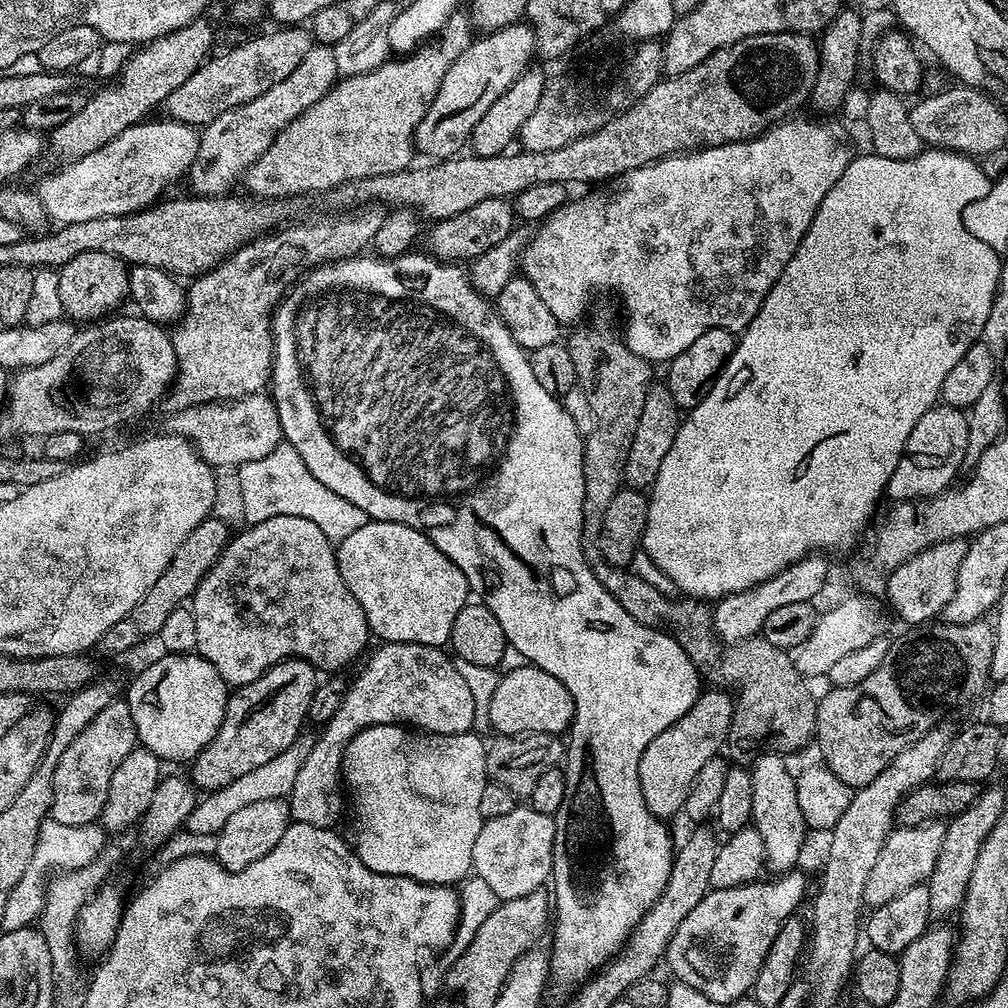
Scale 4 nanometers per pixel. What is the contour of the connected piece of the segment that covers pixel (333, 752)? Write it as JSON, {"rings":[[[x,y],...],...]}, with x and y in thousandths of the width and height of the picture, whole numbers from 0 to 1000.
{"rings":[[[384,637],[376,640],[378,643],[370,642],[364,648],[363,654],[356,660],[357,668],[348,672],[346,681],[341,687],[339,700],[320,719],[321,727],[310,739],[310,749],[302,757],[301,769],[306,770],[310,778],[302,782],[302,790],[291,789],[288,794],[288,806],[297,816],[316,817],[318,819],[328,818],[329,793],[333,790],[333,782],[327,778],[312,778],[319,774],[325,774],[329,769],[336,767],[339,762],[338,751],[341,742],[350,730],[357,727],[360,722],[375,720],[376,718],[400,718],[410,724],[427,726],[430,730],[445,730],[446,728],[458,728],[469,725],[471,716],[471,704],[469,689],[462,681],[461,674],[454,669],[450,654],[445,648],[440,648],[439,642],[429,643],[426,639],[386,639]]]}

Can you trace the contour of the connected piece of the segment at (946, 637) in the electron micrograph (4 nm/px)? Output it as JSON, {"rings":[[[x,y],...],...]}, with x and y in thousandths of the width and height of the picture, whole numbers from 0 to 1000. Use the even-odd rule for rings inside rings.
{"rings":[[[973,613],[961,619],[925,617],[903,627],[894,635],[884,636],[879,653],[861,673],[838,683],[822,682],[821,688],[813,691],[809,737],[813,737],[816,757],[820,762],[831,768],[831,772],[835,772],[835,776],[842,778],[846,784],[867,776],[867,772],[871,772],[871,768],[875,768],[875,764],[879,764],[891,748],[914,734],[924,722],[930,721],[939,706],[958,701],[972,689],[973,693],[981,682],[988,628],[979,614]]]}

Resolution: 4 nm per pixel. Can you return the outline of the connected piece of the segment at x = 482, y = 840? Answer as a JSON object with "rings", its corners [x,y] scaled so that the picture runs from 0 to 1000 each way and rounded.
{"rings":[[[513,800],[498,812],[481,813],[474,835],[470,835],[468,859],[471,868],[485,877],[496,895],[537,884],[548,868],[551,827],[551,813],[526,800]]]}

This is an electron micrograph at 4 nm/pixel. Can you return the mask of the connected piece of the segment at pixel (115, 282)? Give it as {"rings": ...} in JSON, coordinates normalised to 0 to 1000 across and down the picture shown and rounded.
{"rings":[[[86,250],[85,252],[77,252],[77,256],[69,256],[69,260],[65,260],[58,270],[63,313],[72,319],[80,319],[79,317],[95,319],[114,311],[118,307],[115,305],[122,298],[124,300],[128,293],[128,267],[128,263],[117,257],[116,254],[101,252],[100,250]]]}

